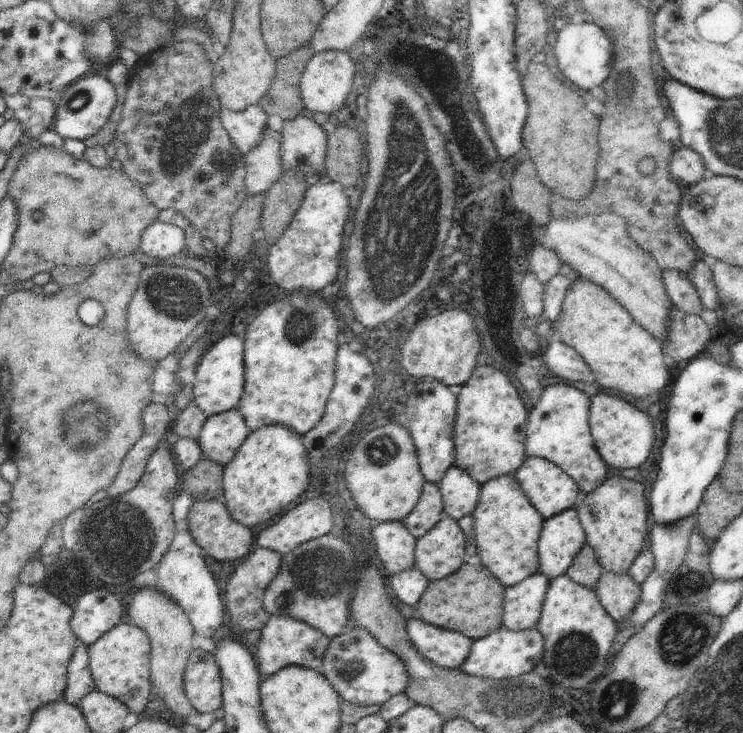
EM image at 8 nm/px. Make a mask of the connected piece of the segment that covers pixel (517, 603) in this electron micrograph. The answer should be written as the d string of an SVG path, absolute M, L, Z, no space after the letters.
M534 573L518 584L506 587L503 594L503 624L511 631L523 631L536 626L550 579L544 573Z

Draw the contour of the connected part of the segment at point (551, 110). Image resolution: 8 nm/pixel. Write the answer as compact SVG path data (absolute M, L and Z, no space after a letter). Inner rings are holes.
M532 61L521 77L523 91L529 106L527 117L522 129L522 148L535 164L539 179L553 192L555 198L565 198L572 201L581 201L586 198L595 187L597 178L597 164L601 153L599 147L598 118L586 108L586 102L576 96L570 88L562 88L562 82L554 78L550 68L544 63Z

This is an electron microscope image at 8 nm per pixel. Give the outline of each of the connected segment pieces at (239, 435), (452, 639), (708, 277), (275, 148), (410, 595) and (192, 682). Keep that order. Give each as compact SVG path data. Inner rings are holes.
M236 408L209 415L202 425L197 441L204 458L225 466L232 460L249 433L244 416Z
M408 619L407 631L413 646L433 663L458 669L468 658L474 640L465 634L449 631L422 620Z
M698 259L686 272L682 273L697 290L699 299L704 307L710 310L720 311L718 291L713 281L713 274L708 262Z
M267 127L261 143L244 156L247 172L245 189L248 196L267 191L282 175L280 141L280 132Z
M416 568L394 573L386 580L403 604L414 606L424 594L429 580Z
M194 649L183 681L186 696L200 715L222 707L221 668L214 653Z

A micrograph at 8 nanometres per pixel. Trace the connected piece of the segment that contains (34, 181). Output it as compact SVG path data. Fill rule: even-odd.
M42 146L40 149L26 149L24 156L22 156L21 161L19 162L18 168L14 171L12 178L9 182L9 189L7 190L7 194L10 195L18 205L19 212L19 223L16 229L16 232L13 236L13 241L8 251L8 254L5 256L4 262L1 264L3 270L6 272L13 274L15 280L28 280L28 278L32 278L32 276L36 276L38 272L49 272L54 267L57 267L60 264L68 264L68 266L82 266L82 264L90 264L93 267L98 261L101 261L102 258L108 258L108 256L128 256L132 255L132 252L136 252L136 248L138 248L138 244L141 243L141 236L144 234L144 231L154 222L156 222L159 208L152 204L142 187L131 180L131 178L124 172L115 171L112 167L104 167L103 169L94 168L90 162L84 159L78 160L73 156L69 156L69 154L60 149L55 149L51 146ZM39 210L42 212L43 216L39 220L35 220L34 212Z

